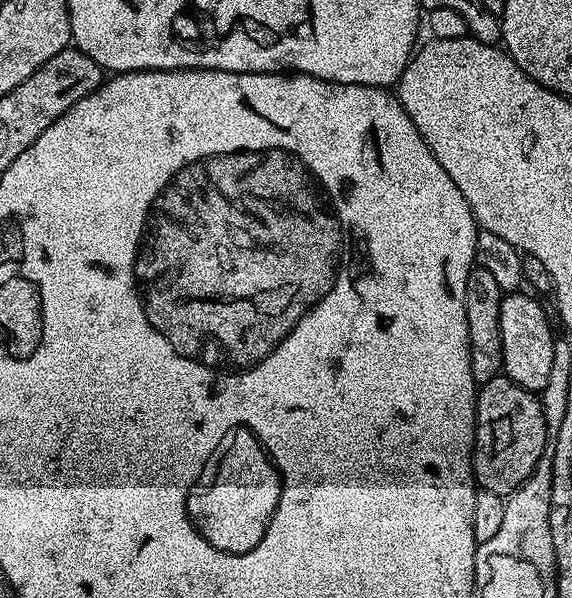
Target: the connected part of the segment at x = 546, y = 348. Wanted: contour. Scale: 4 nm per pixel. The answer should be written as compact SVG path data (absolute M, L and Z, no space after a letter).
M524 292L504 293L501 300L502 373L521 388L542 392L549 381L549 368L553 368L553 348L556 335L551 334L551 322L543 311L538 297Z

